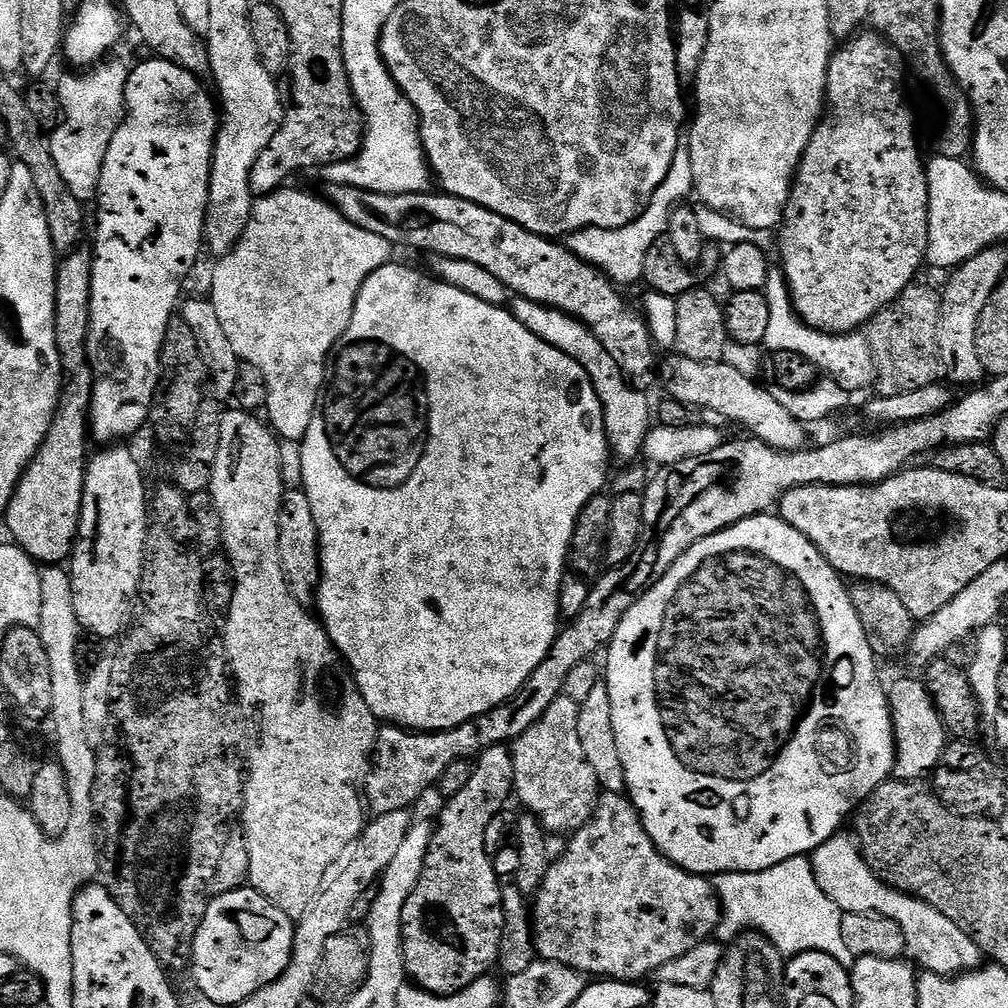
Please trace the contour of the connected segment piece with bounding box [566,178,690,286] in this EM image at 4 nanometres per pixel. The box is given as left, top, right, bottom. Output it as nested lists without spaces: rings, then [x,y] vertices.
[[[669,178],[662,182],[662,186],[658,186],[654,198],[634,223],[626,225],[625,228],[583,228],[581,232],[574,232],[567,237],[566,246],[578,258],[582,258],[587,264],[593,264],[598,271],[603,272],[613,284],[639,285],[644,279],[644,263],[650,246],[654,246],[654,242],[667,233],[668,220],[671,219],[674,209],[683,201],[680,199],[690,192],[687,179],[676,179]]]

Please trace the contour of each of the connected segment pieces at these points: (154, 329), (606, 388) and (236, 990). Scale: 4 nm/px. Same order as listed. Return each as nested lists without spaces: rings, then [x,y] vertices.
[[[148,58],[148,61],[146,61],[146,62],[145,62],[145,64],[140,64],[140,65],[138,65],[138,66],[137,66],[137,68],[135,68],[135,67],[133,67],[133,68],[132,68],[132,69],[131,69],[131,71],[129,71],[129,73],[128,73],[128,85],[127,85],[127,86],[126,86],[126,98],[125,98],[125,99],[124,99],[124,103],[125,103],[125,105],[126,105],[126,119],[125,119],[125,120],[124,120],[124,121],[123,121],[123,123],[121,123],[121,125],[120,125],[120,129],[118,129],[118,130],[117,130],[117,131],[116,131],[116,133],[115,133],[115,134],[114,134],[114,138],[113,138],[113,139],[112,139],[112,141],[111,141],[111,142],[110,142],[110,150],[106,150],[106,162],[105,162],[105,163],[104,163],[104,165],[103,165],[103,166],[102,166],[102,178],[101,178],[101,179],[100,179],[100,190],[99,190],[99,192],[97,192],[97,193],[96,193],[96,199],[95,199],[95,203],[96,203],[96,204],[97,204],[97,205],[99,205],[99,204],[100,204],[100,221],[98,221],[98,222],[97,222],[97,224],[96,224],[96,244],[95,244],[95,243],[94,243],[94,251],[93,251],[93,254],[92,254],[92,297],[91,297],[91,298],[90,298],[90,330],[89,330],[89,331],[88,331],[88,365],[89,365],[89,366],[91,366],[91,368],[92,368],[92,406],[91,406],[91,409],[90,409],[90,436],[91,436],[91,439],[92,439],[92,440],[93,440],[93,441],[95,441],[95,443],[96,443],[96,440],[97,440],[97,442],[98,442],[98,443],[100,443],[100,446],[108,446],[108,445],[111,445],[111,444],[112,444],[112,443],[113,443],[113,442],[124,442],[124,441],[127,441],[127,440],[124,440],[124,439],[126,439],[126,438],[127,438],[127,436],[132,436],[132,435],[134,435],[134,434],[135,434],[135,432],[136,432],[136,431],[138,431],[138,430],[139,430],[139,428],[140,428],[140,427],[142,427],[142,426],[143,426],[143,424],[145,424],[145,425],[147,425],[147,424],[148,424],[148,423],[149,423],[149,420],[150,420],[150,409],[151,409],[151,407],[152,407],[152,405],[153,405],[153,403],[154,403],[154,401],[155,401],[155,399],[156,399],[156,397],[157,397],[157,395],[158,395],[158,389],[159,389],[159,387],[160,387],[160,351],[161,351],[161,350],[162,350],[162,342],[163,342],[163,341],[164,341],[164,335],[165,335],[165,334],[166,334],[166,330],[167,330],[167,329],[168,329],[168,321],[169,321],[169,320],[171,320],[171,319],[173,319],[173,317],[175,317],[175,316],[176,316],[176,315],[177,315],[177,312],[178,312],[178,305],[179,305],[179,304],[180,304],[180,303],[181,303],[181,300],[182,300],[182,295],[181,295],[181,296],[180,296],[180,287],[182,287],[182,286],[183,286],[183,284],[184,284],[184,279],[186,279],[186,278],[187,278],[187,276],[188,276],[188,275],[190,275],[190,274],[191,274],[191,272],[192,272],[192,267],[194,267],[194,266],[195,266],[195,264],[196,264],[196,259],[198,259],[198,258],[199,258],[199,256],[200,256],[200,248],[201,248],[201,252],[202,252],[202,245],[203,245],[203,244],[204,244],[204,215],[205,215],[205,214],[206,214],[206,210],[207,210],[207,209],[208,209],[208,187],[209,187],[209,186],[210,186],[210,174],[211,174],[211,173],[212,173],[212,151],[214,151],[214,149],[215,149],[215,148],[216,148],[216,134],[217,134],[217,131],[218,131],[218,108],[217,108],[217,105],[216,105],[216,104],[215,104],[215,103],[214,103],[214,100],[213,100],[213,97],[212,97],[212,100],[211,100],[211,98],[210,98],[210,97],[208,97],[208,92],[207,92],[207,90],[206,90],[206,89],[204,89],[204,88],[203,88],[203,86],[202,86],[202,85],[200,85],[200,84],[203,84],[203,83],[202,83],[202,80],[201,80],[201,77],[198,77],[198,76],[195,76],[195,75],[194,75],[194,74],[190,74],[190,73],[189,73],[189,72],[187,72],[187,71],[186,71],[186,70],[182,70],[182,69],[181,69],[181,68],[179,68],[179,67],[178,67],[178,66],[174,66],[174,65],[173,65],[173,64],[171,64],[171,63],[170,63],[170,62],[166,62],[166,61],[165,61],[165,60],[161,60],[161,59],[159,59],[159,58]]]
[[[520,298],[515,302],[517,304],[513,303],[510,311],[518,318],[518,322],[522,322],[522,326],[538,334],[538,338],[550,342],[550,346],[562,350],[562,354],[574,358],[574,362],[578,362],[588,371],[604,407],[604,421],[611,451],[615,455],[617,452],[622,459],[628,460],[624,462],[635,461],[632,459],[643,453],[644,439],[654,420],[653,409],[652,412],[648,409],[648,400],[644,397],[647,395],[641,389],[633,388],[624,379],[623,372],[617,368],[610,354],[602,346],[599,337],[593,334],[587,324],[582,323],[581,320],[575,320],[573,316],[568,316],[564,312],[559,312],[557,308],[547,308],[545,304],[535,304],[532,300]]]
[[[245,886],[233,892],[221,892],[215,898],[209,899],[206,914],[198,926],[198,934],[192,943],[190,976],[196,979],[201,994],[210,1003],[239,1006],[246,998],[250,998],[250,994],[277,980],[286,970],[286,966],[290,966],[295,937],[293,917],[282,914],[278,906],[271,904],[255,888]]]

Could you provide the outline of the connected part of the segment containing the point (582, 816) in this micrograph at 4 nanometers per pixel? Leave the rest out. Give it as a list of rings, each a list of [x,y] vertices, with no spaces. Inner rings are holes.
[[[561,696],[511,745],[514,762],[514,796],[539,820],[548,834],[574,834],[592,819],[602,789],[578,738],[580,705]]]

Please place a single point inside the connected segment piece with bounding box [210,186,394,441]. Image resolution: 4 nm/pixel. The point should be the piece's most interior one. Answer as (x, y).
(285, 294)

